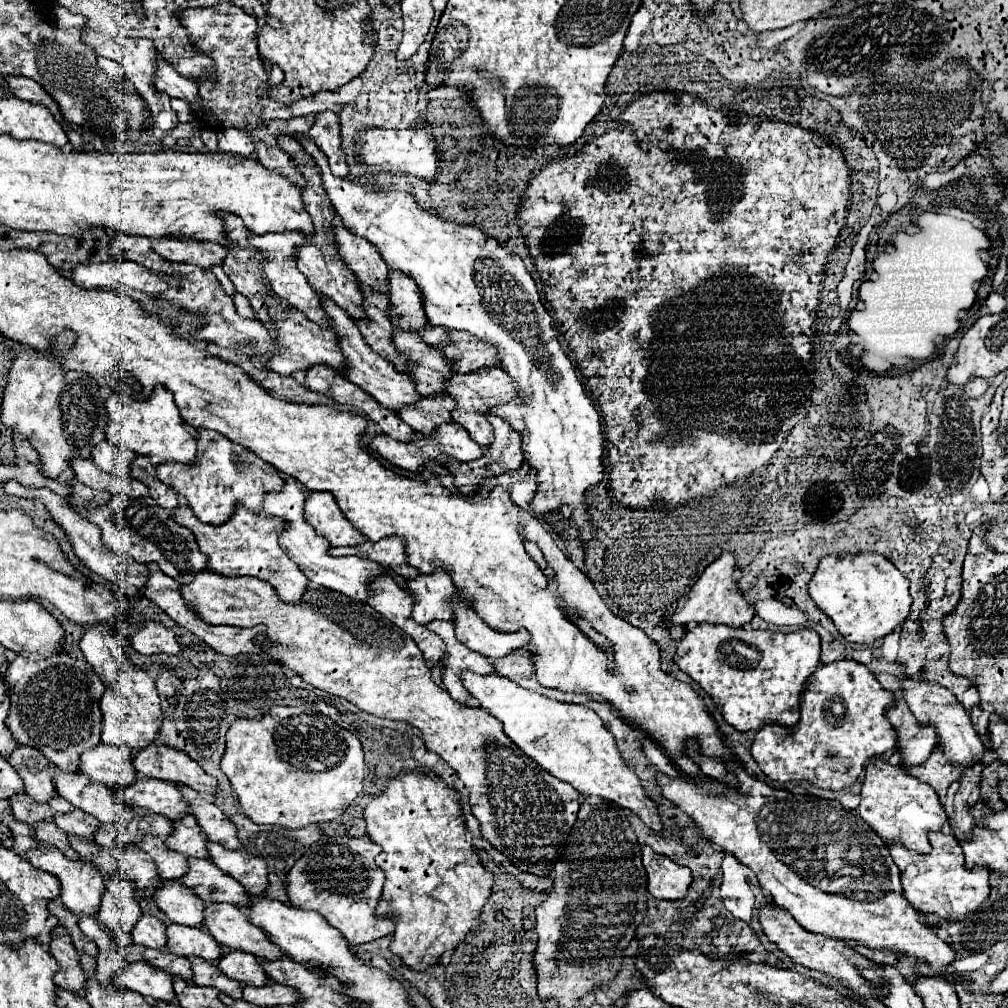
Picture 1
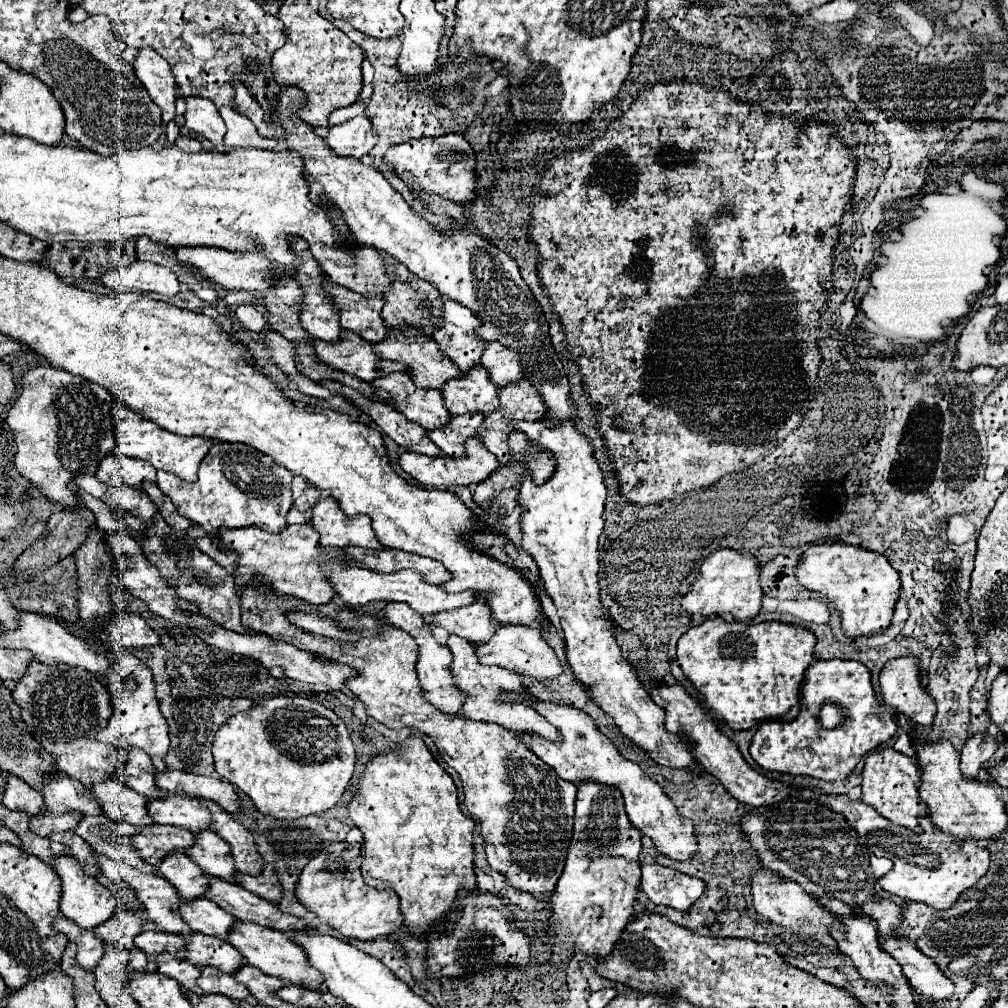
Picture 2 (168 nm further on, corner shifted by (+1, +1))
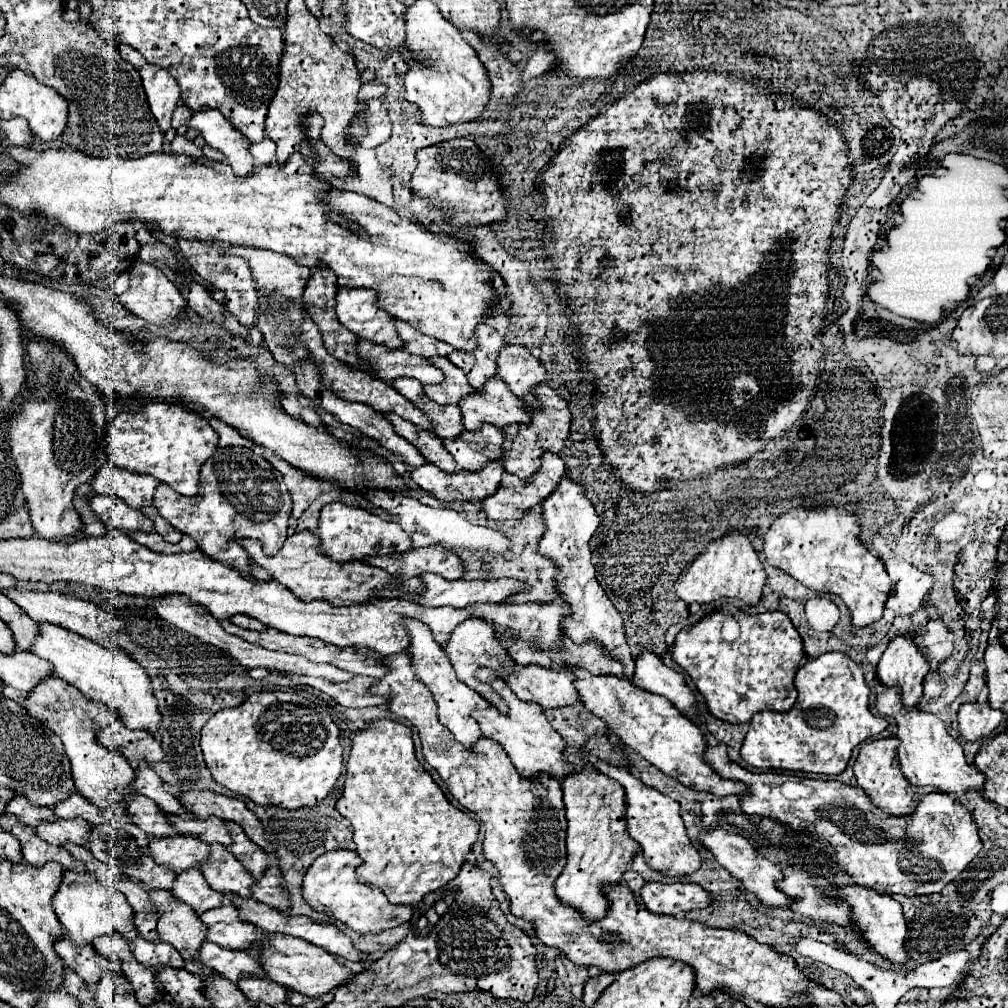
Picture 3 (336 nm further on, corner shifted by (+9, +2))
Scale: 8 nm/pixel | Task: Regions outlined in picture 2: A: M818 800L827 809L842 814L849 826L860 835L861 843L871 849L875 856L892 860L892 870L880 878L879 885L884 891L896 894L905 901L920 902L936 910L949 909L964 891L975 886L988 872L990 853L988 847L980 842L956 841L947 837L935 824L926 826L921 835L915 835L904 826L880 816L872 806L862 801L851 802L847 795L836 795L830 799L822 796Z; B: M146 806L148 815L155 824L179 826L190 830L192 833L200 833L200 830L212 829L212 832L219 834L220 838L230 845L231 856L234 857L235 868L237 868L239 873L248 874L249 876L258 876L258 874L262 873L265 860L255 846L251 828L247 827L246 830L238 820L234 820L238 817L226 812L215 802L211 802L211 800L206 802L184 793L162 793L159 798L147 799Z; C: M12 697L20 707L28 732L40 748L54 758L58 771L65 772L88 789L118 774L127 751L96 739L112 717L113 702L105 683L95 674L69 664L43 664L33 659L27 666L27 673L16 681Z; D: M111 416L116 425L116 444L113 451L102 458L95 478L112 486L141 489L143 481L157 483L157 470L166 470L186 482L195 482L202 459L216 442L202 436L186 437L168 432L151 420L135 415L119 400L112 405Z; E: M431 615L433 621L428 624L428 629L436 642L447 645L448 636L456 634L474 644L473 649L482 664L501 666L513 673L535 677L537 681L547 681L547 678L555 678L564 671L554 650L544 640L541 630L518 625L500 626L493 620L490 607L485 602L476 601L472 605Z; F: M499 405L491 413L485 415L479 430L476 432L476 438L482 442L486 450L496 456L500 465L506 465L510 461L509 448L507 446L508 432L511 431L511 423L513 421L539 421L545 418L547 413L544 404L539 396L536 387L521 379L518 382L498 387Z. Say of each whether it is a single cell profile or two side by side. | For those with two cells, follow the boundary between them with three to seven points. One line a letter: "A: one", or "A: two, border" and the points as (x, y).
A: one
B: two, border (206, 802), (206, 806), (212, 816), (210, 821), (211, 828)
C: one
D: two, border (113, 452), (121, 456), (139, 457), (156, 471)
E: two, border (498, 625), (487, 640), (474, 644)
F: one

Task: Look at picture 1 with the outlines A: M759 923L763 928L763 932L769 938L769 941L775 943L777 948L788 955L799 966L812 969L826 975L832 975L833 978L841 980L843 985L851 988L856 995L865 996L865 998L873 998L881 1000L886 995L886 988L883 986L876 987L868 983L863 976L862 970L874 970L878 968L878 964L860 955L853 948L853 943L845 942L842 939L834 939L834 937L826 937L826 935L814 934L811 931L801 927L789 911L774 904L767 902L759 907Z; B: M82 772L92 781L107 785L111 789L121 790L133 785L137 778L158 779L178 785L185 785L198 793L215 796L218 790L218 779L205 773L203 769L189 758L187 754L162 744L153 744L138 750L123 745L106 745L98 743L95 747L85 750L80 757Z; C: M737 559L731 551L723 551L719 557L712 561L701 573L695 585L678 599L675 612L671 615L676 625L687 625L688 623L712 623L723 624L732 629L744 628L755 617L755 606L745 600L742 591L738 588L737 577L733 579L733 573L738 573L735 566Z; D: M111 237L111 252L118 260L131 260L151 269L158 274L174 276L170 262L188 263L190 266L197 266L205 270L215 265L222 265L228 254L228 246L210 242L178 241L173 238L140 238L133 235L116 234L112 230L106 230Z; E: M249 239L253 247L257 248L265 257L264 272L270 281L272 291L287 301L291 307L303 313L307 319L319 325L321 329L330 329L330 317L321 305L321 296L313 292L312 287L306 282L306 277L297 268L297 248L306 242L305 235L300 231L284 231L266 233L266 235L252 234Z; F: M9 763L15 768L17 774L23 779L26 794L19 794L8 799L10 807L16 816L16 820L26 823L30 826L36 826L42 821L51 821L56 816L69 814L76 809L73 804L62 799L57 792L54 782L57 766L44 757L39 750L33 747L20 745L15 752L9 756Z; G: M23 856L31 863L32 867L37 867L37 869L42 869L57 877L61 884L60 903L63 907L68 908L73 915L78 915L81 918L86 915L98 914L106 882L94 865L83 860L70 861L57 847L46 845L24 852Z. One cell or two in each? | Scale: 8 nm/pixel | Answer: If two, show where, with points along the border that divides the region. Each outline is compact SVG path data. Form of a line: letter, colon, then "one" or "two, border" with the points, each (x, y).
A: one
B: two, border (138, 750), (132, 759), (132, 764), (141, 776)
C: one
D: two, border (150, 238), (153, 249), (169, 262)
E: one
F: two, border (26, 794), (38, 802), (47, 802), (58, 796)
G: one

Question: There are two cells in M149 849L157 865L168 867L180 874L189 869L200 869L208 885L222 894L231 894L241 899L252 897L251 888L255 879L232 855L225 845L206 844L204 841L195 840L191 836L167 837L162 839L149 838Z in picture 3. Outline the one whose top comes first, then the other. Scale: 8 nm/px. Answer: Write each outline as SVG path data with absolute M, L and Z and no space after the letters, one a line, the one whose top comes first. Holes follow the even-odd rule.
M191 836L149 838L149 849L157 865L168 867L180 874L189 869L199 869L201 862L209 858L209 844Z
M209 844L209 858L201 862L199 869L214 891L241 899L252 897L255 879L225 845Z

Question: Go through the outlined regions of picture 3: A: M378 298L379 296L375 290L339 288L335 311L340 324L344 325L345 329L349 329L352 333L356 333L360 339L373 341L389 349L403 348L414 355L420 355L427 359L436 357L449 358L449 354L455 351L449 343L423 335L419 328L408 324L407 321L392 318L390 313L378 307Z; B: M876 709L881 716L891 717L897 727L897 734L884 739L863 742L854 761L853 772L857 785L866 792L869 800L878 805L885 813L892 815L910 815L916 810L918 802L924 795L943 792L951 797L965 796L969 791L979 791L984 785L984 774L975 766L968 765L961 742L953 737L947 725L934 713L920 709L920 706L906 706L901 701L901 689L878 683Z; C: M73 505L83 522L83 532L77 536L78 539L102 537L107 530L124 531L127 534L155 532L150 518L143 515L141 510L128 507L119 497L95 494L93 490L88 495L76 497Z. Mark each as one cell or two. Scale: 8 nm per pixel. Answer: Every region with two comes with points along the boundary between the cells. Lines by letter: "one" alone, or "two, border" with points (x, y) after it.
A: two, border (395, 320), (395, 331), (403, 341), (403, 347)
B: two, border (894, 736), (899, 740), (896, 759), (905, 778), (913, 785), (931, 784), (938, 790)
C: two, border (94, 494), (88, 498), (89, 507), (107, 529)

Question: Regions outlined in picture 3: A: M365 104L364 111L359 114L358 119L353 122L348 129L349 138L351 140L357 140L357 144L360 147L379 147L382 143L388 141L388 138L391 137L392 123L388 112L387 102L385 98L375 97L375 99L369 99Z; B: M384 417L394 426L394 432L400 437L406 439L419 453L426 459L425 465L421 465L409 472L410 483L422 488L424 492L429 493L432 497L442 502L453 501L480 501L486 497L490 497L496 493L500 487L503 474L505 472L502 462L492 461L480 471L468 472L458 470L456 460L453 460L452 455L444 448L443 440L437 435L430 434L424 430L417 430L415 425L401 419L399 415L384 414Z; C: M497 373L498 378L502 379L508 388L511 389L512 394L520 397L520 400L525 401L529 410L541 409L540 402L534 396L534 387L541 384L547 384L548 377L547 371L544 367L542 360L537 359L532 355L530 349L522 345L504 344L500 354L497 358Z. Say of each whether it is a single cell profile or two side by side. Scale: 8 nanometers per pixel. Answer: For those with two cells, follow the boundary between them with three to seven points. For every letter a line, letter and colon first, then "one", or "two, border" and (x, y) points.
A: one
B: two, border (427, 462), (432, 462), (448, 473), (458, 470)
C: one

